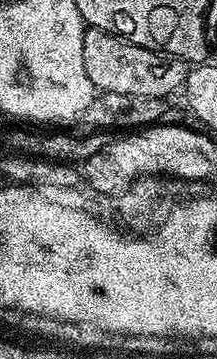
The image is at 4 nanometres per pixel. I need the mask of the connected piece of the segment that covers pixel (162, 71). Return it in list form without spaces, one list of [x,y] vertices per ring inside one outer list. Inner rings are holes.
[[[87,28],[84,35],[84,71],[88,71],[88,77],[92,79],[95,90],[103,93],[152,95],[166,99],[169,98],[169,93],[174,93],[177,89],[179,92],[185,86],[188,65],[182,58],[174,57],[171,53],[158,53],[155,49],[145,49],[130,41],[124,41],[103,29]]]

